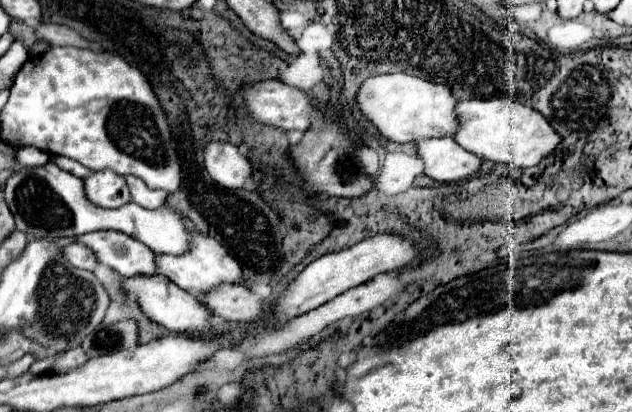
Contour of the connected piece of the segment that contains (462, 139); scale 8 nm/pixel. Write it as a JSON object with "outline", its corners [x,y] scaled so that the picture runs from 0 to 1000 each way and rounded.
{"outline":[[[737,243],[722,257],[722,277],[728,311],[718,340],[763,388],[839,408],[873,379],[889,345],[883,320],[854,282],[854,272],[820,243]]]}

